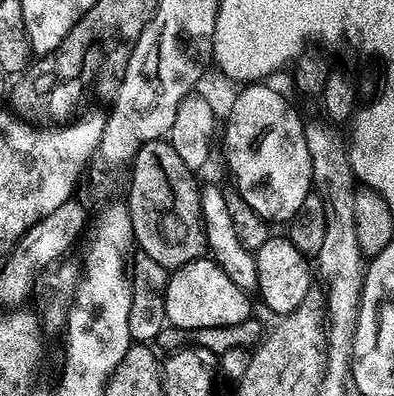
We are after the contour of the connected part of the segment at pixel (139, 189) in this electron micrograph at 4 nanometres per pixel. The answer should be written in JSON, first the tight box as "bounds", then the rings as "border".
{"bounds":[126,140,207,271],"border":[[[150,140],[132,158],[130,189],[126,206],[132,219],[137,248],[150,259],[173,271],[207,254],[202,196],[195,172],[186,167],[169,140]]]}

